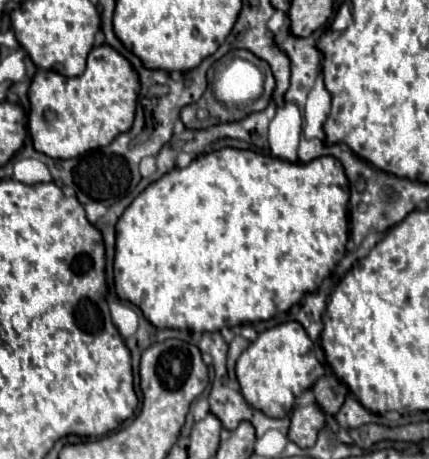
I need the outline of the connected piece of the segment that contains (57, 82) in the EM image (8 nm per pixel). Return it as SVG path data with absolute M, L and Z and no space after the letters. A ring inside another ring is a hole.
M107 44L89 52L87 70L81 76L67 78L53 70L39 70L29 88L29 130L35 150L51 158L75 158L87 150L107 146L117 134L131 128L139 88L137 72L133 72L129 60ZM43 110L53 110L55 118L45 120Z

